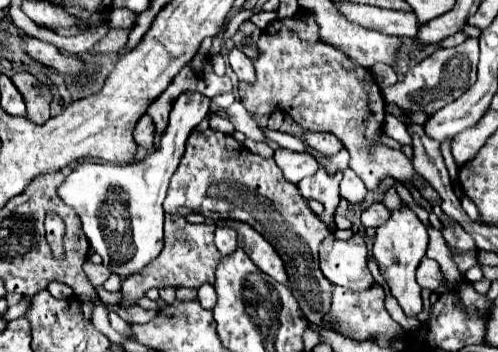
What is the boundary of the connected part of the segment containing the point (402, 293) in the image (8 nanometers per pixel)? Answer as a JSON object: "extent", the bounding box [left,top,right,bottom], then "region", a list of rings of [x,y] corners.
{"extent":[373,203,427,315],"region":[[[401,203],[399,209],[391,211],[391,217],[385,225],[377,227],[375,241],[373,241],[373,257],[379,263],[381,275],[385,277],[391,293],[397,297],[399,305],[407,315],[417,315],[423,311],[423,301],[421,301],[421,287],[415,281],[417,265],[427,253],[427,227],[425,223],[411,211],[407,203]]]}

